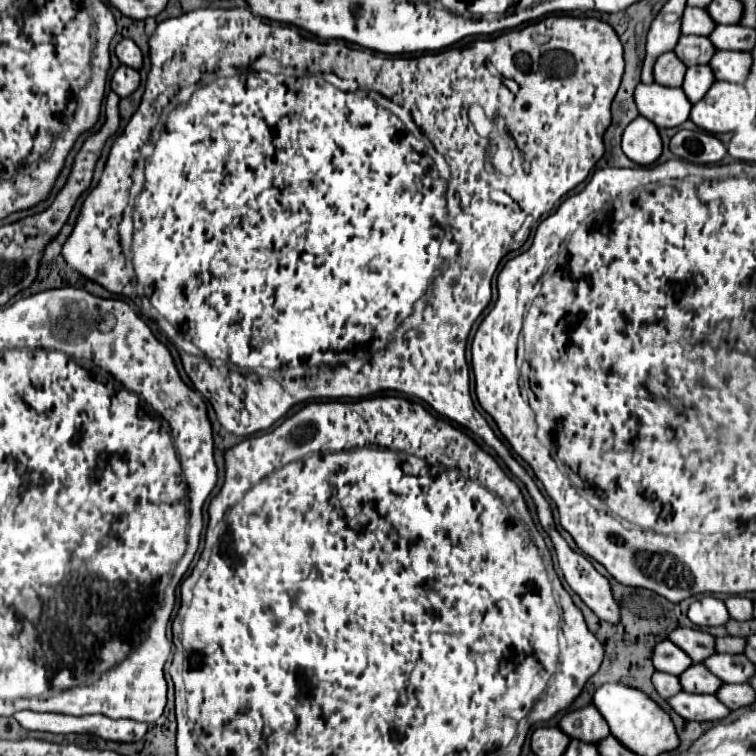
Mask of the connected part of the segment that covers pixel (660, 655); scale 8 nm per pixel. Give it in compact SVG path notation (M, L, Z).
M662 640L654 646L654 652L652 652L652 664L656 670L660 672L668 672L668 674L682 674L690 664L690 656L680 650L676 644L672 644L670 640Z

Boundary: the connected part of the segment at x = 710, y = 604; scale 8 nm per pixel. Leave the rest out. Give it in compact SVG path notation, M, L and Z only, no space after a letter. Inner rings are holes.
M708 594L694 600L688 606L686 614L696 626L720 626L730 618L724 602L716 596L708 596Z

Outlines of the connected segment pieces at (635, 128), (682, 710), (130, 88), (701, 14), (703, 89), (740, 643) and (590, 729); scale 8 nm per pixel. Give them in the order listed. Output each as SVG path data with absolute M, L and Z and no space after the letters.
M638 116L624 130L622 150L630 160L634 160L640 166L656 162L662 154L662 140L658 128L644 116Z
M682 690L670 696L666 702L684 720L696 720L696 722L722 720L730 712L714 694L690 694Z
M118 66L112 80L110 80L110 88L118 94L118 96L130 96L140 84L140 74L138 70L130 68L130 66Z
M686 8L682 16L682 34L698 34L708 36L714 30L716 22L704 8Z
M690 66L682 90L686 92L688 100L696 104L700 98L704 98L704 94L710 90L712 84L714 84L714 74L708 66Z
M724 636L716 638L716 652L730 652L730 654L742 654L746 640L744 638L734 638L734 636Z
M588 704L586 708L574 712L566 712L560 718L560 730L572 738L592 742L592 744L598 744L602 738L610 734L606 720L594 708L594 704Z

